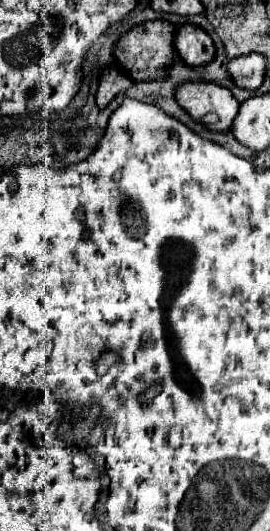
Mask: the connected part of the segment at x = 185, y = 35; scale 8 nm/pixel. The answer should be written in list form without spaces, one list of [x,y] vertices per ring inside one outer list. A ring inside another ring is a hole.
[[[192,24],[178,28],[176,50],[178,50],[178,56],[192,68],[204,68],[210,62],[214,62],[214,56],[216,56],[212,38],[202,28]]]

